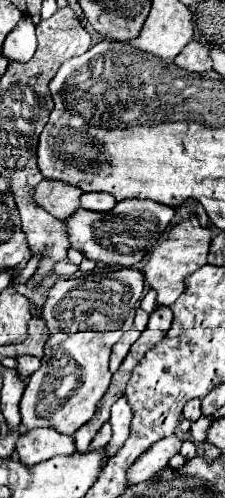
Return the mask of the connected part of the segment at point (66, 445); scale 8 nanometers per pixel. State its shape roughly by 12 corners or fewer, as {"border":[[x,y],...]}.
{"border":[[48,427],[26,431],[16,441],[24,465],[76,451],[74,437]]}

